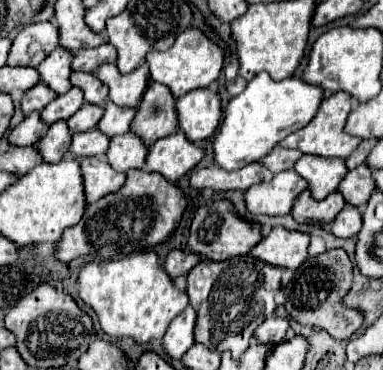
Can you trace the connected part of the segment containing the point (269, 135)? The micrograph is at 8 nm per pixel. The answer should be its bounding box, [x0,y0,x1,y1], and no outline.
[214,73,324,171]

